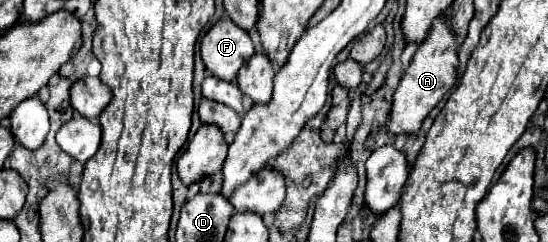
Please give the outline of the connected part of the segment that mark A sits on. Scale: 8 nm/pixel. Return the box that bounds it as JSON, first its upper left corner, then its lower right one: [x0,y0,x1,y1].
[387,16,459,134]

